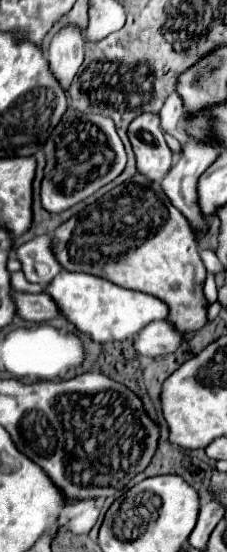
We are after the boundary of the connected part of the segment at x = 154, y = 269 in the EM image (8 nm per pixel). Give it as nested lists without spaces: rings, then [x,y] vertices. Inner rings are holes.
[[[135,174],[133,178],[113,188],[109,194],[101,196],[97,202],[89,204],[83,212],[63,222],[53,232],[53,238],[55,242],[51,244],[51,248],[55,250],[55,258],[59,258],[63,270],[101,276],[117,286],[161,298],[165,304],[169,304],[169,322],[173,322],[181,332],[197,332],[207,324],[209,306],[203,294],[205,266],[199,258],[195,230],[187,222],[187,218],[183,218],[183,214],[167,200],[163,188],[157,182],[147,180],[143,174]]]

